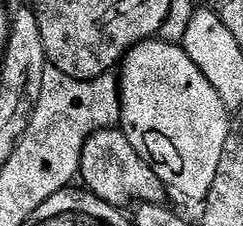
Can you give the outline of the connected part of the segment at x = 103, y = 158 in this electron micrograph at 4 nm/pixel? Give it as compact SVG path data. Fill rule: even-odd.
M118 127L95 132L87 139L81 154L79 176L84 180L86 191L93 193L107 204L138 206L140 204L161 204L169 196L169 189L150 164L144 162L133 150L133 142Z

